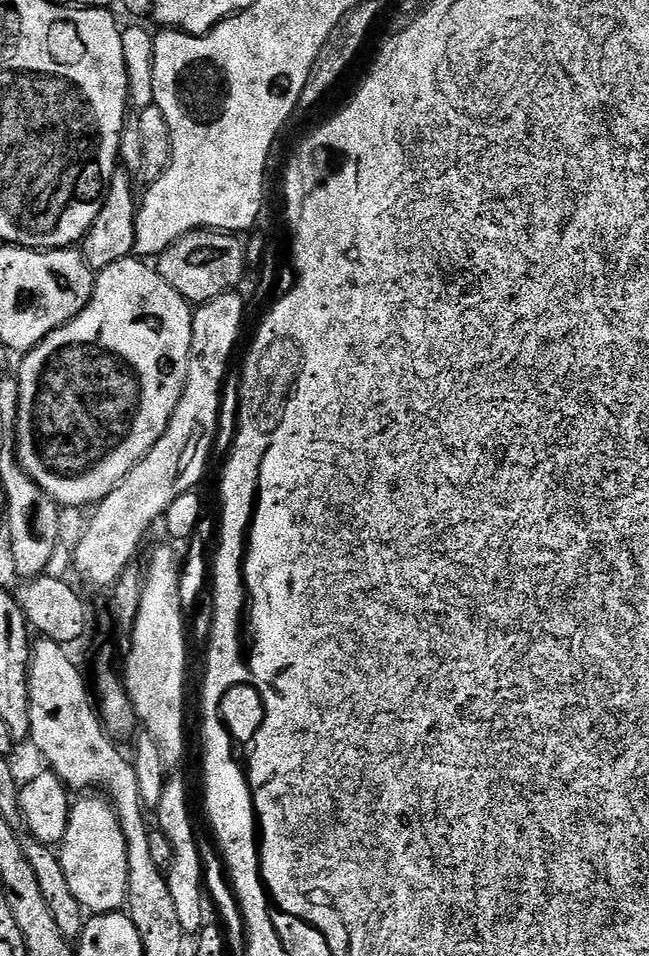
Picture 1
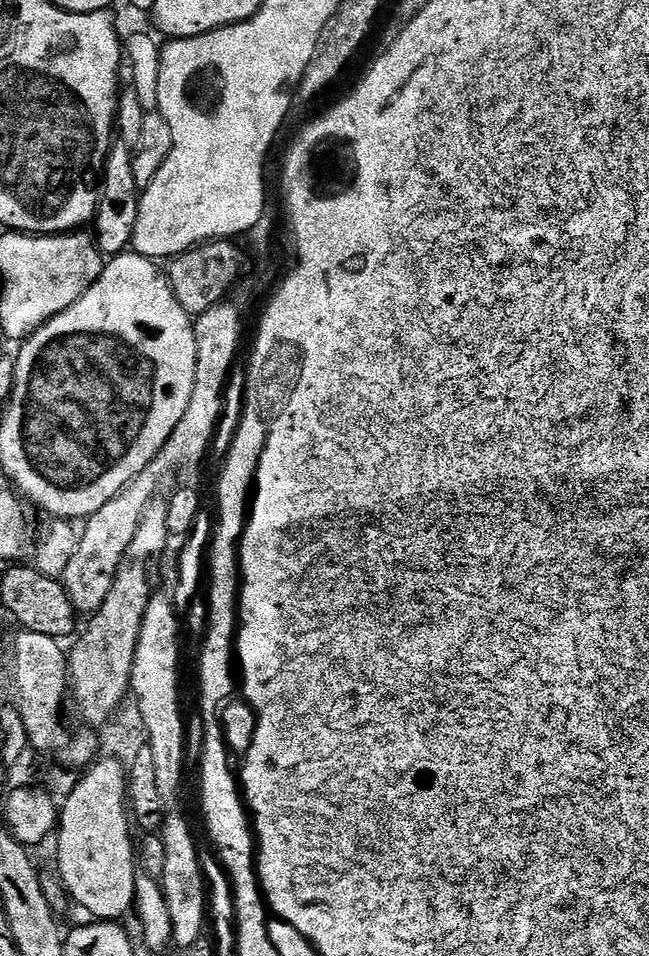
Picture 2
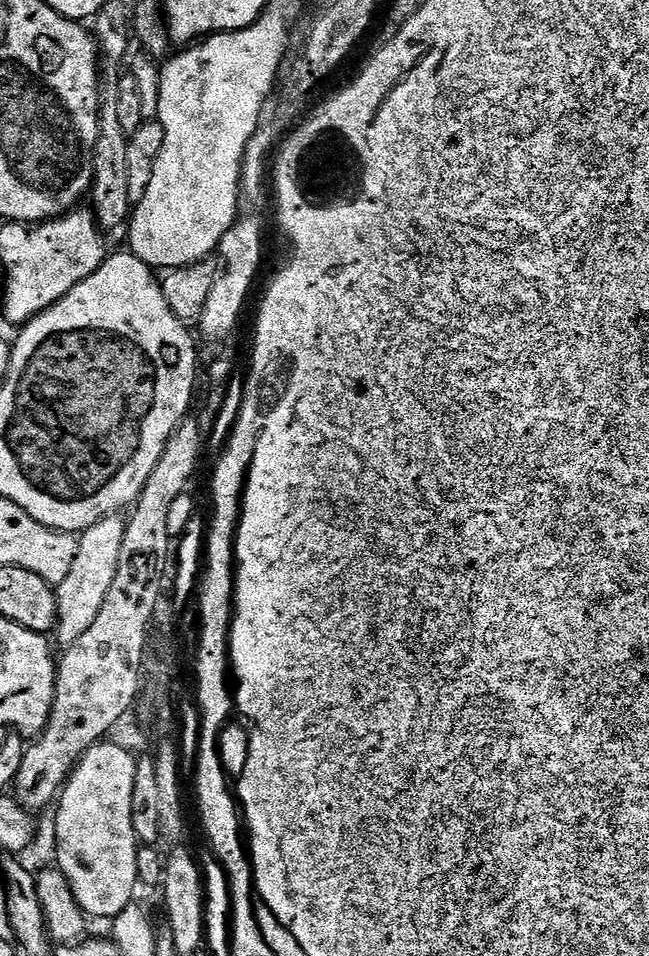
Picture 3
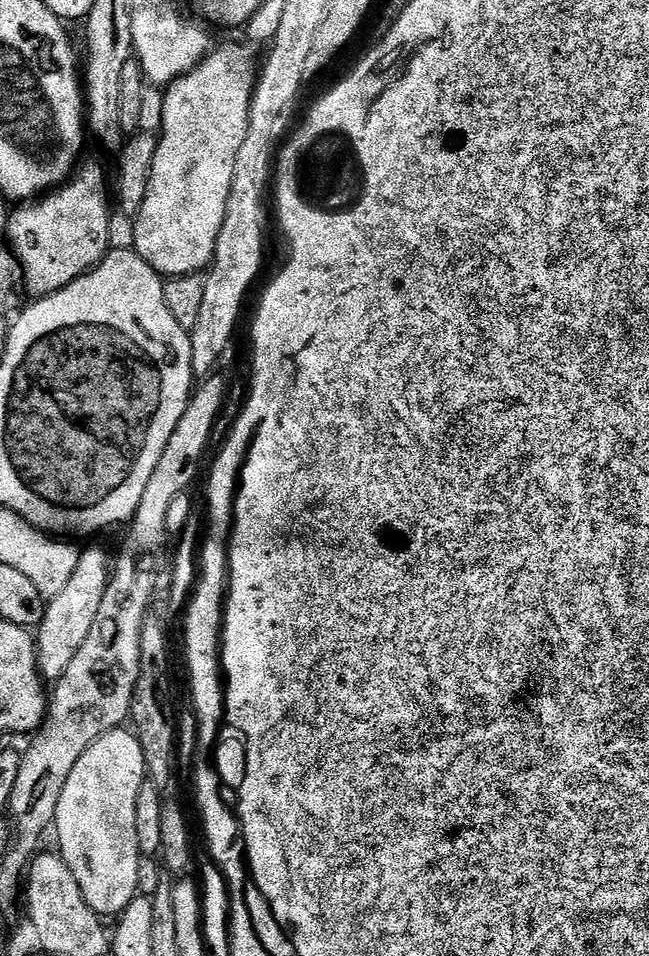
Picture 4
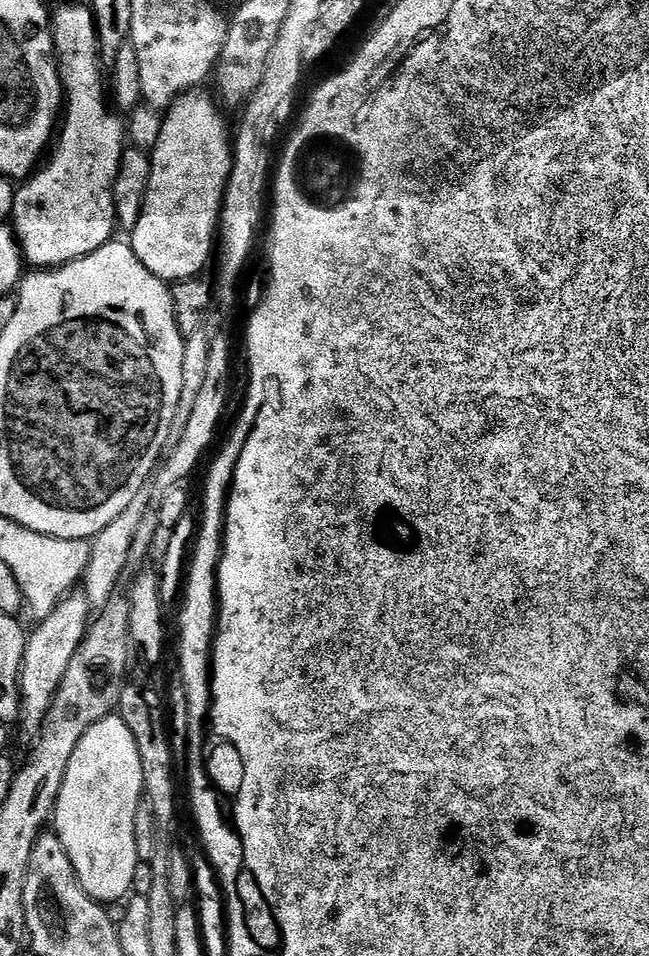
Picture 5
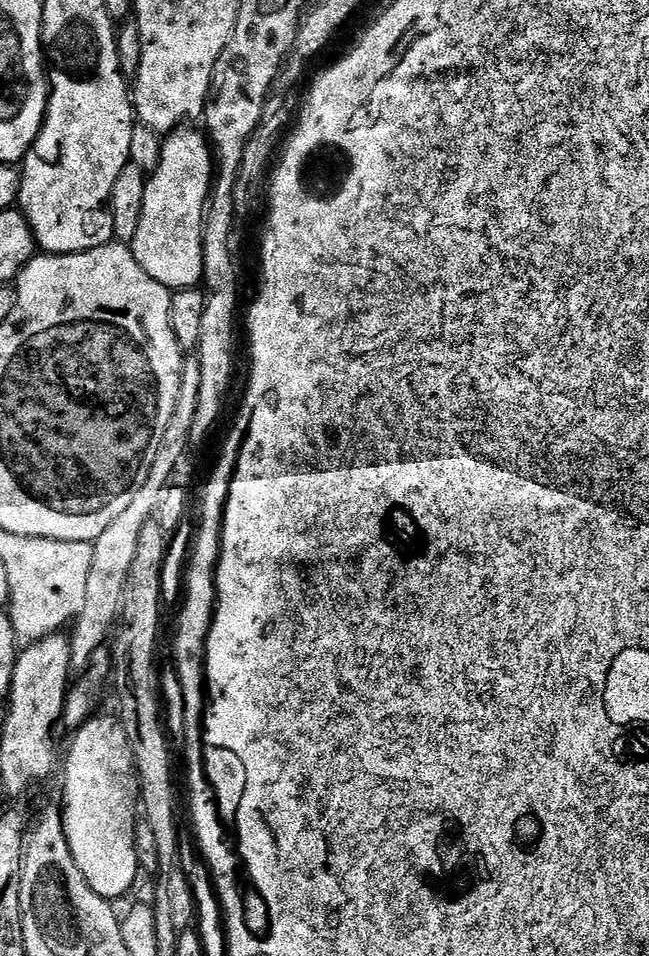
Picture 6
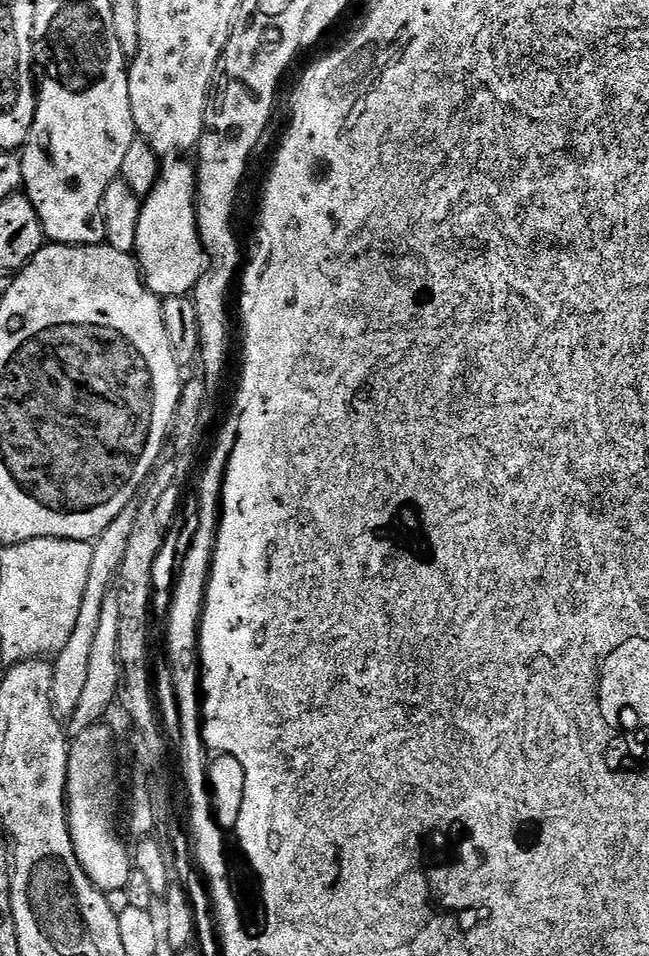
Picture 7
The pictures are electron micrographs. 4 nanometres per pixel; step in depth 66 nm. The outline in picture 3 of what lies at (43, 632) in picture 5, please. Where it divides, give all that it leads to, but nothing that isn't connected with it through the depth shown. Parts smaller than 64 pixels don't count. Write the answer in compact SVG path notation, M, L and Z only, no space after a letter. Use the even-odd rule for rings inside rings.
M123 515L107 516L79 533L78 554L74 554L70 574L66 574L66 578L55 585L58 618L54 636L61 640L61 645L78 642L78 638L82 638L86 630L90 630L94 618L98 618L98 610L102 610L102 602L106 602L106 594L110 591L114 573L118 570L118 554L122 551L125 523Z

